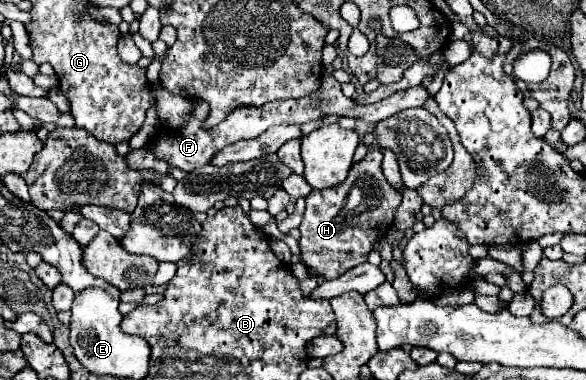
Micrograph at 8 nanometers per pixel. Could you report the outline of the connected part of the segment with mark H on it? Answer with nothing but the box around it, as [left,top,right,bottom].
[300,150,402,280]

